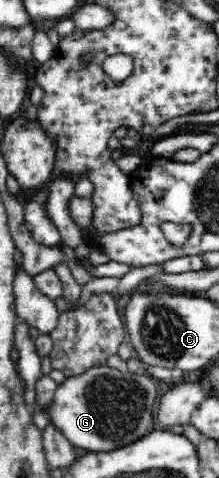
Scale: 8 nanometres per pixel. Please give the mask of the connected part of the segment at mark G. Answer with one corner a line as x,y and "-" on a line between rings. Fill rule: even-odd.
96,367
57,385
48,407
49,421
81,452
118,450
148,433
154,419
156,397
158,387
150,375

